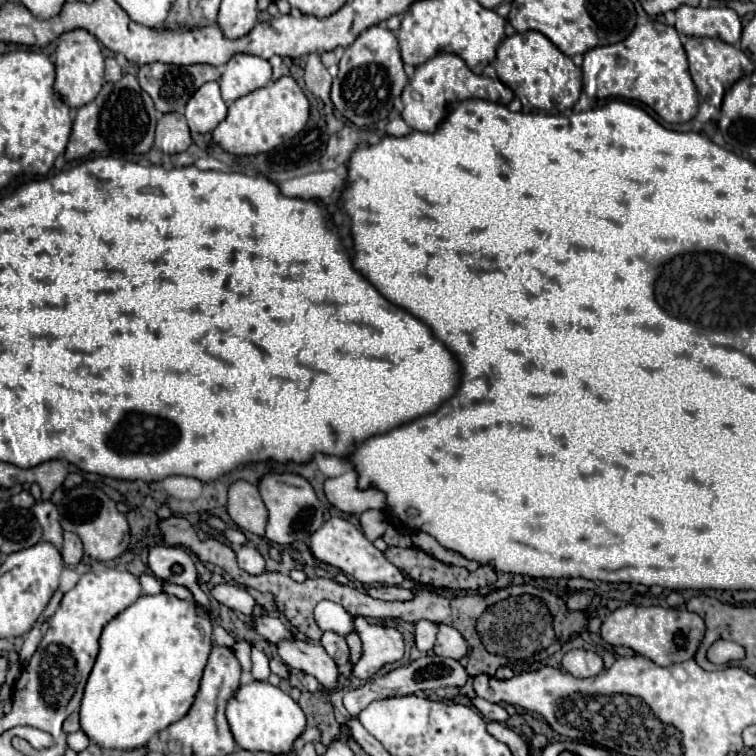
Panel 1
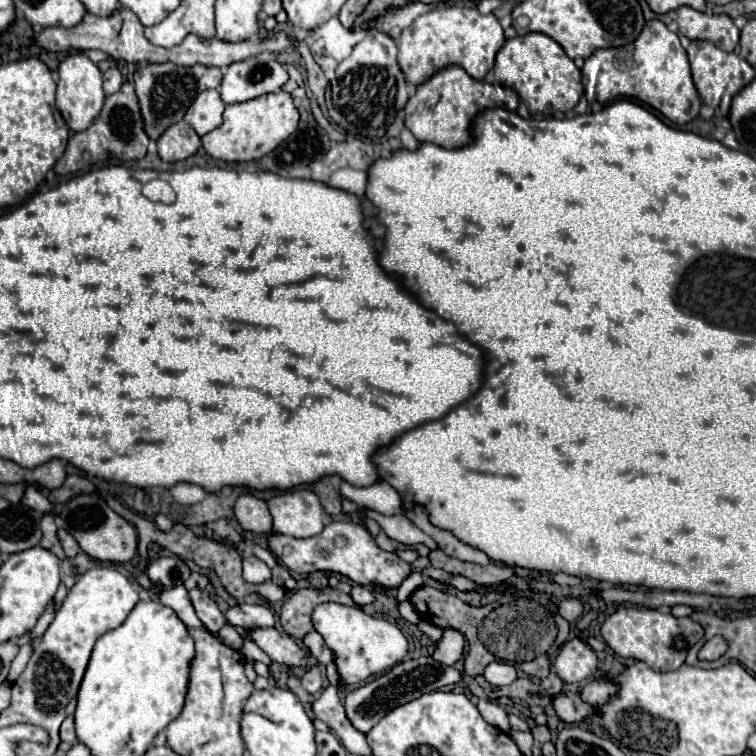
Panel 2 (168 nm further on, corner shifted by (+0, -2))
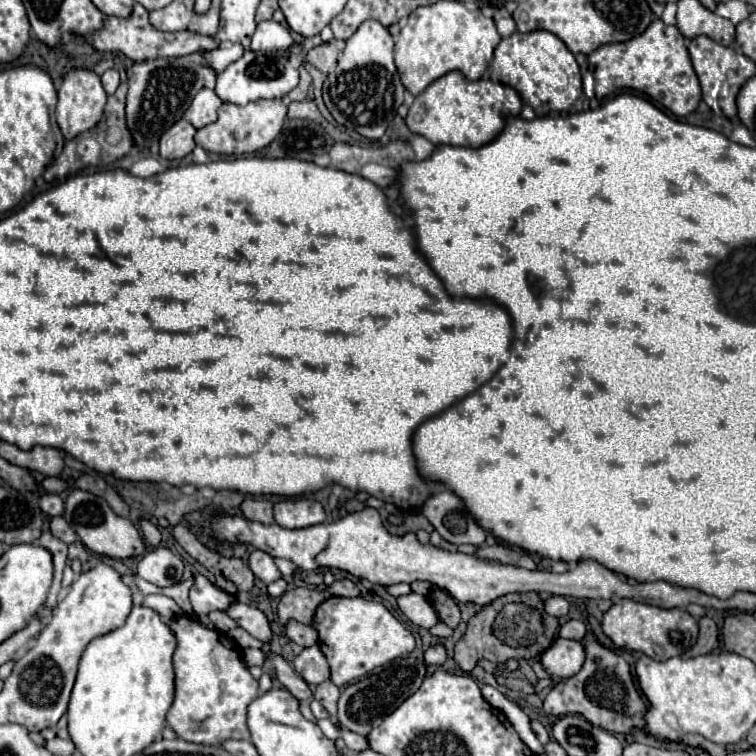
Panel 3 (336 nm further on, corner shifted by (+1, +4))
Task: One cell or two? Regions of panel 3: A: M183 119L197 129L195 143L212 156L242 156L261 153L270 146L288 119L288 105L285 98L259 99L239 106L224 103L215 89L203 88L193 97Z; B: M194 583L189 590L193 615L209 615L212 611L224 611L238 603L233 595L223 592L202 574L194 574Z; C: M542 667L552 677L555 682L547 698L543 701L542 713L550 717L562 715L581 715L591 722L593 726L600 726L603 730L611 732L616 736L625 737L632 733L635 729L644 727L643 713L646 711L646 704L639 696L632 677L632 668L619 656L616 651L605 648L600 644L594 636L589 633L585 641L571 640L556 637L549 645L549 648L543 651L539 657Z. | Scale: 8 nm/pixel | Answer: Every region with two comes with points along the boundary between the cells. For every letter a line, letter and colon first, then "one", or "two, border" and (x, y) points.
A: two, border (223, 102), (218, 108), (217, 118), (197, 129)
B: one
C: two, border (583, 642), (585, 657), (582, 666), (573, 675), (555, 681)

